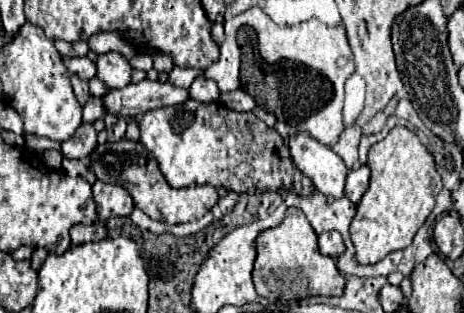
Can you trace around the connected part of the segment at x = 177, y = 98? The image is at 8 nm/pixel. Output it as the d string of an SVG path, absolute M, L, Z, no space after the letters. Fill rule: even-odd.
M143 80L141 84L127 84L121 90L111 90L103 96L107 112L121 118L139 118L149 110L177 106L189 98L187 88L161 80Z

